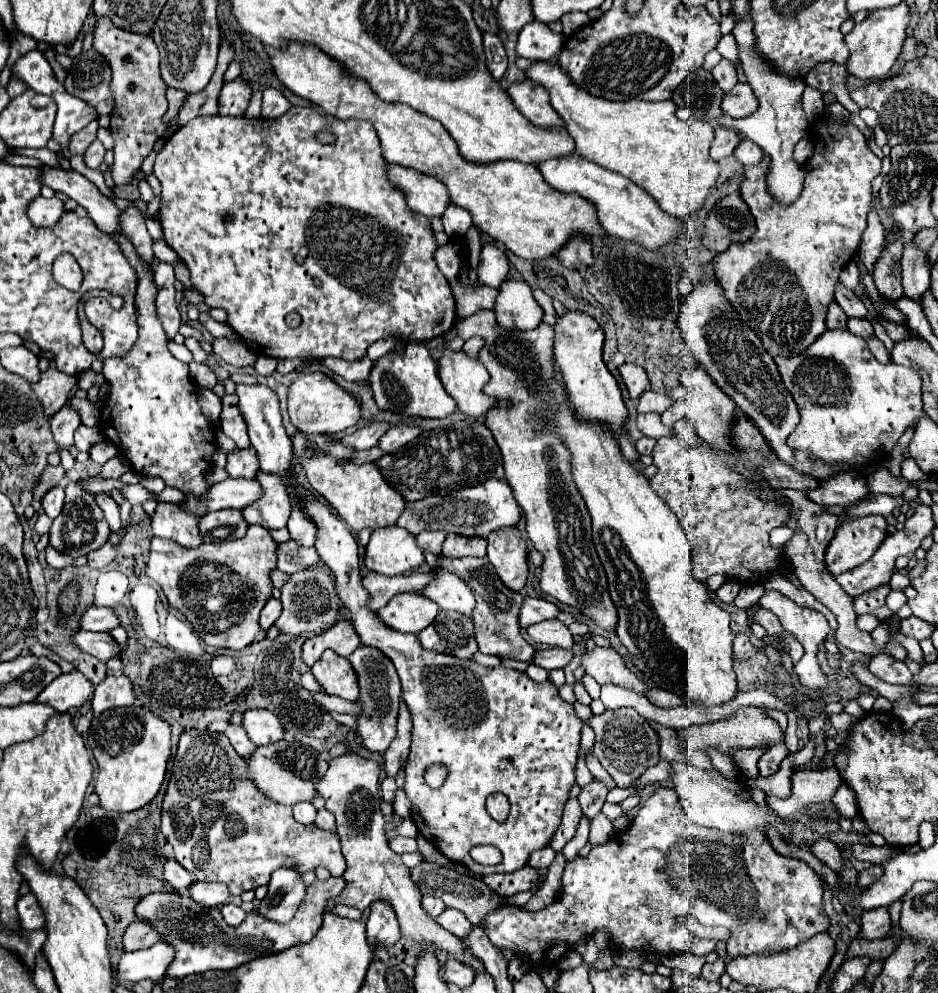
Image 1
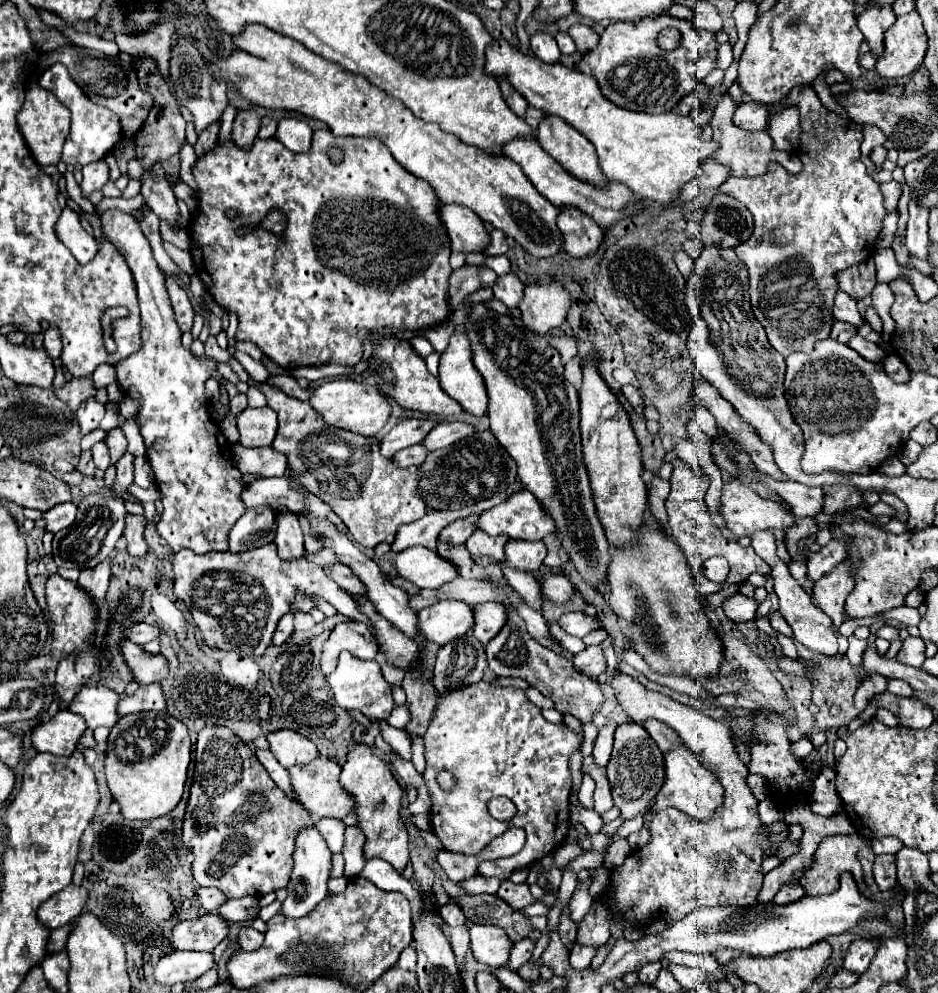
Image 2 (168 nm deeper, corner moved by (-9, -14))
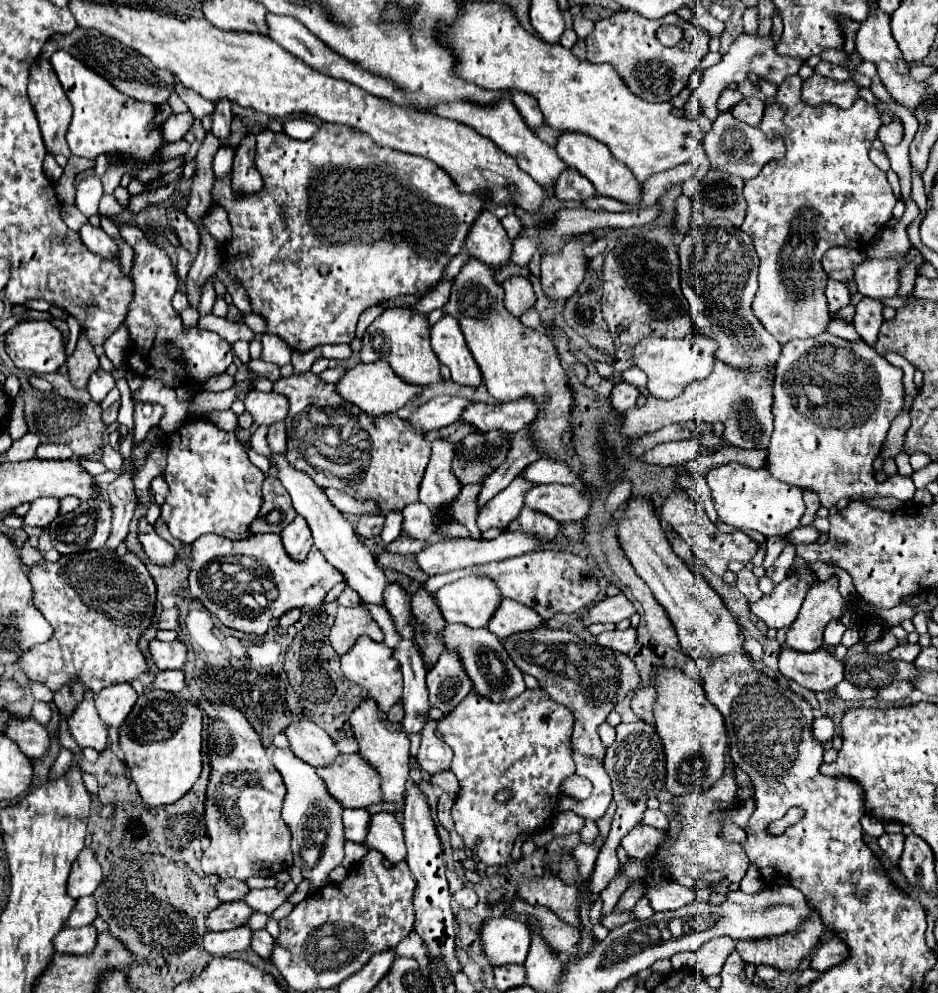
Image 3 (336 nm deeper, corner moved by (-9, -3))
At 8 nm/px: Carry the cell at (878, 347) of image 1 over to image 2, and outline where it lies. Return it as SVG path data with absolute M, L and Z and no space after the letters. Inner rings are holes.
M858 334L848 342L850 348L854 348L860 356L872 360L872 362L884 362L884 358L888 356L886 350L880 346L880 344L874 344L874 342L868 342L864 338L860 338Z

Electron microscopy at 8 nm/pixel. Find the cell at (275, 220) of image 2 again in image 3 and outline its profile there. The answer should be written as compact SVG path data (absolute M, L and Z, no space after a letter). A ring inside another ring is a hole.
M246 135L234 155L232 191L236 191L236 195L256 193L263 187L263 179L254 165L254 155L256 155L256 137Z

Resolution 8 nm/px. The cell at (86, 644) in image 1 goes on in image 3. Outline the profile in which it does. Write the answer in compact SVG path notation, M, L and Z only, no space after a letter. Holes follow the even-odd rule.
M150 641L150 653L154 663L158 665L160 671L164 669L182 669L186 663L186 645L182 641L172 641L172 643L164 643L164 641Z

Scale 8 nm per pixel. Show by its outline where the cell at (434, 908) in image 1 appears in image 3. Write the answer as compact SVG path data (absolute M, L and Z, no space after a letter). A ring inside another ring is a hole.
M462 887L460 891L454 893L454 901L458 907L462 909L472 909L476 903L478 903L478 897L476 897L476 891L470 889L470 887Z

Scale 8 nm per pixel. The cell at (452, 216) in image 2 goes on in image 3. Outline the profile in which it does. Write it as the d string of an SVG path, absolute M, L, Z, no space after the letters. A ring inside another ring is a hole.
M486 209L472 225L472 231L466 239L466 249L472 257L498 269L510 263L512 241L504 231L500 219L490 209Z

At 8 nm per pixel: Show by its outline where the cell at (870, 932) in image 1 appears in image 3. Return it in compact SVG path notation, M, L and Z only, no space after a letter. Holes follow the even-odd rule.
M832 937L830 941L824 941L818 945L816 953L810 957L810 967L816 971L828 971L828 967L834 967L836 963L844 961L848 957L848 947L844 947L844 941L838 937Z

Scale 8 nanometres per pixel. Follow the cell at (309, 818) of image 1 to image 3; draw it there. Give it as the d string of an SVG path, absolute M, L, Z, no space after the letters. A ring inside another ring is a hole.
M346 809L344 811L344 837L346 841L356 841L362 843L364 837L368 835L370 827L370 813L366 809Z

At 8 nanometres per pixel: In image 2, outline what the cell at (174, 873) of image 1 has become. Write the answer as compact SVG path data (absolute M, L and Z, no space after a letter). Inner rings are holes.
M198 888L196 898L200 906L208 912L216 912L218 906L224 902L224 894L220 894L220 890L214 890L214 888Z

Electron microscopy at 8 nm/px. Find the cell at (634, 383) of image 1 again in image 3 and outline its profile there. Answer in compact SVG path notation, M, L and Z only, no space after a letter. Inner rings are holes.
M620 381L614 385L612 393L610 393L610 405L612 409L616 409L618 413L620 411L628 411L632 409L632 405L636 405L636 399L638 399L638 389L626 381Z

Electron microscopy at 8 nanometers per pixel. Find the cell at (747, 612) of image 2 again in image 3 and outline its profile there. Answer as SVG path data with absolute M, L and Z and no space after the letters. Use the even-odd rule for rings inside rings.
M784 649L780 653L778 667L784 677L796 681L798 685L814 693L830 691L844 679L842 663L826 649L818 649L812 653Z

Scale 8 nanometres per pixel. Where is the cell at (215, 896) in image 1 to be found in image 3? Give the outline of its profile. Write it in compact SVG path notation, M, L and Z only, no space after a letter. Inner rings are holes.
M288 881L282 889L250 889L248 895L244 897L244 903L248 903L252 909L262 911L262 913L272 913L278 909L288 897L296 891L296 883Z

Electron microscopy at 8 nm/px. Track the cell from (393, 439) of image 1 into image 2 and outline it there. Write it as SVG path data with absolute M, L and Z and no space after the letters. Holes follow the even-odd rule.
M444 422L444 424L434 426L420 444L426 450L438 450L438 448L450 446L452 442L458 442L460 438L466 438L466 436L472 436L472 434L474 434L474 430L468 424L462 424L462 422Z

